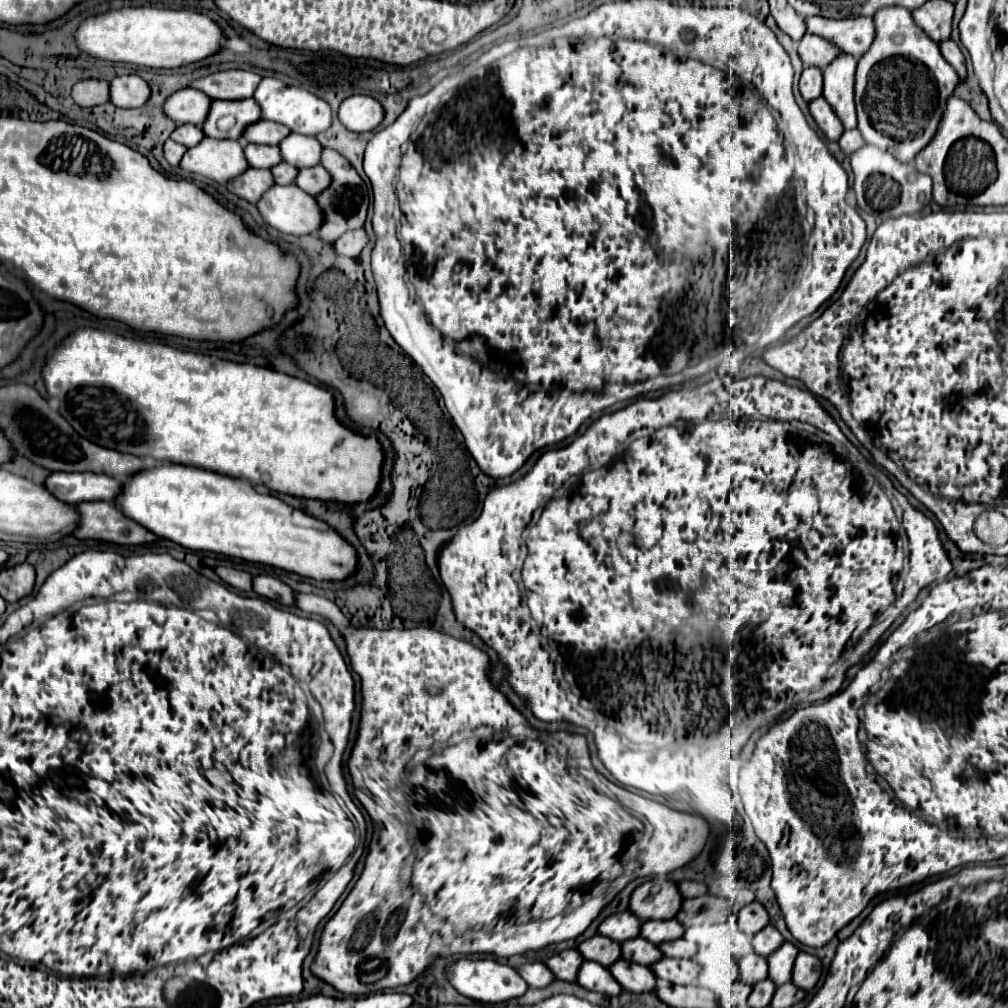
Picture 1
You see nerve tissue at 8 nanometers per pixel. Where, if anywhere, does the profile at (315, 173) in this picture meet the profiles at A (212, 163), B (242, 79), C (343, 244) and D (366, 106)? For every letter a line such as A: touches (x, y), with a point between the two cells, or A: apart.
A: apart
B: apart
C: apart
D: apart

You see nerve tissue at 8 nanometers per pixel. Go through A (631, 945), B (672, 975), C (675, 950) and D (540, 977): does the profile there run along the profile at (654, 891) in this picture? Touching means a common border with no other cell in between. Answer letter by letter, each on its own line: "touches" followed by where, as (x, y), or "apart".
A: apart
B: apart
C: apart
D: apart

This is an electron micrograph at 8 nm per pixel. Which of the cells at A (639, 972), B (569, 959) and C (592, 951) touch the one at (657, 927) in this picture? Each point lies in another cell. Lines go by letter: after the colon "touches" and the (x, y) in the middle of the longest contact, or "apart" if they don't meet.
A: apart
B: apart
C: apart

